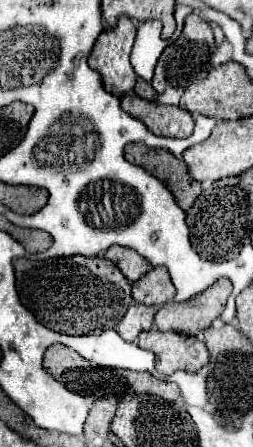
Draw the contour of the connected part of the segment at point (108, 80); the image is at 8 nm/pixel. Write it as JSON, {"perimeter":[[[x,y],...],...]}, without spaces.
{"perimeter":[[[121,16],[115,28],[101,32],[89,54],[89,66],[103,76],[103,84],[113,96],[123,96],[135,86],[137,76],[129,64],[135,34],[135,24]]]}

